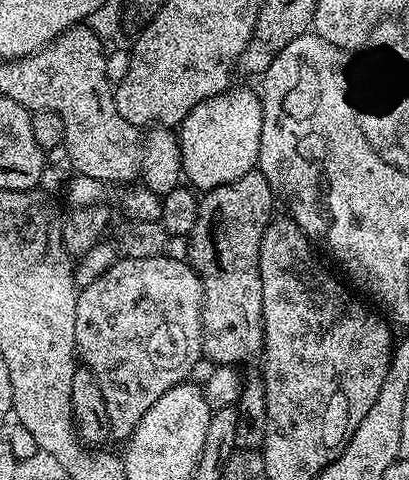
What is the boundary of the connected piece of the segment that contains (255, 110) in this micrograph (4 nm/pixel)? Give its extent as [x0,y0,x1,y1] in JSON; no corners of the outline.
[177,89,263,192]

